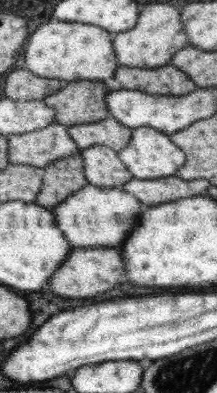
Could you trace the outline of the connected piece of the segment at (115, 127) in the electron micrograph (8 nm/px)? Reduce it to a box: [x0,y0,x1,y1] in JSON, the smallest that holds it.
[68,116,132,152]

